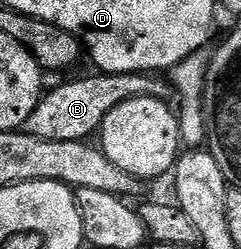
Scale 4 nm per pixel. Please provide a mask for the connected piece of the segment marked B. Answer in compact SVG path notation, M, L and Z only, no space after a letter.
M129 72L93 75L86 76L83 80L70 80L67 84L52 89L51 92L49 89L36 106L36 110L32 110L25 131L48 142L85 141L93 132L95 135L101 129L104 118L116 106L137 96L154 96L157 100L166 100L172 92L171 85L154 74Z

